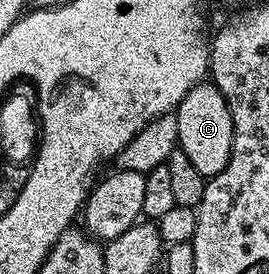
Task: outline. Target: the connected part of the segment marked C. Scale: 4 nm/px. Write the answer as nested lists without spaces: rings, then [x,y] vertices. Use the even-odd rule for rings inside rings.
[[[203,80],[193,86],[178,105],[178,146],[188,160],[192,160],[192,168],[209,180],[223,170],[230,159],[232,148],[232,112],[228,112],[228,104],[218,87]]]

